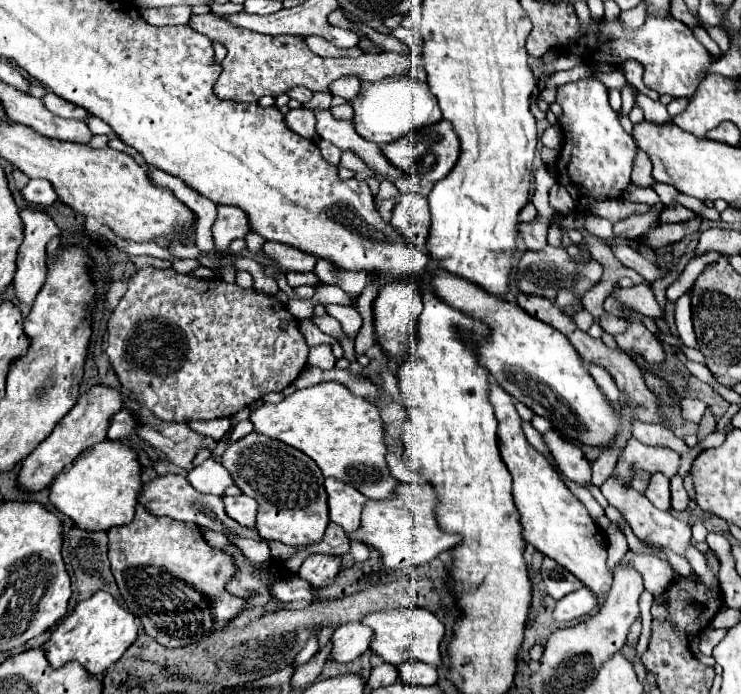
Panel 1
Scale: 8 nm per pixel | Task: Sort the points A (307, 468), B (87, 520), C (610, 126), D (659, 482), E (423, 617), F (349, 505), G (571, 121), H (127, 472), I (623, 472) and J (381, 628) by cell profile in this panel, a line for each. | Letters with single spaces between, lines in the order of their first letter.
A
B H
C G
D
E J
F
I

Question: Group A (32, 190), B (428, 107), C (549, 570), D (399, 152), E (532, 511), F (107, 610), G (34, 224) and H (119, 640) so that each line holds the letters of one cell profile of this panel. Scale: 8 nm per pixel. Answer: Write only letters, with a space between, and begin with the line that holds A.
A
B
C
D
E
F H
G

